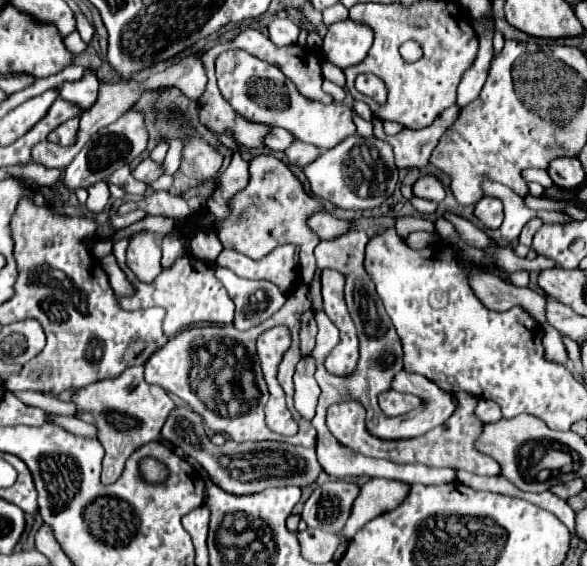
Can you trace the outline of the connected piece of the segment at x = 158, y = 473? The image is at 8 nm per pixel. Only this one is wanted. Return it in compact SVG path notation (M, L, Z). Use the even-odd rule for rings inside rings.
M146 458L140 464L140 470L142 470L142 476L148 478L148 482L162 482L166 478L166 474L168 474L164 470L164 466L158 460L152 460L152 458Z

